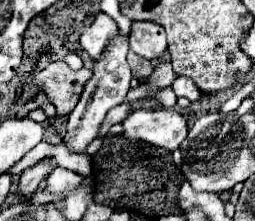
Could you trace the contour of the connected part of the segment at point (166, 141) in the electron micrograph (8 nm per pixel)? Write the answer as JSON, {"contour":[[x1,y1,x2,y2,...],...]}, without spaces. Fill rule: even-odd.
{"contour":[[136,109,132,115,134,117,128,117,122,123,124,137,128,139,140,139,154,147,176,149,188,135,188,123,178,109]]}

